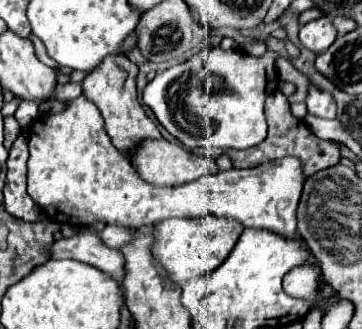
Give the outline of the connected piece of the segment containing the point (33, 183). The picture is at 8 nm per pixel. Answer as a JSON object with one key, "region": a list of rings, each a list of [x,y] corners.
{"region":[[[83,95],[69,101],[67,107],[61,113],[39,117],[29,131],[29,161],[27,161],[27,193],[33,197],[33,201],[51,217],[51,219],[63,219],[65,211],[65,223],[75,227],[87,227],[91,223],[105,223],[105,225],[125,225],[125,227],[143,227],[153,225],[161,219],[169,217],[225,217],[241,223],[243,227],[257,227],[273,231],[285,239],[301,241],[301,235],[297,233],[297,221],[295,211],[303,189],[303,171],[297,157],[283,157],[273,163],[263,163],[251,169],[229,169],[219,171],[215,175],[199,177],[197,181],[175,185],[175,187],[161,187],[143,181],[133,165],[121,155],[117,147],[113,147],[109,135],[103,129],[103,117],[99,109],[87,101]]]}

